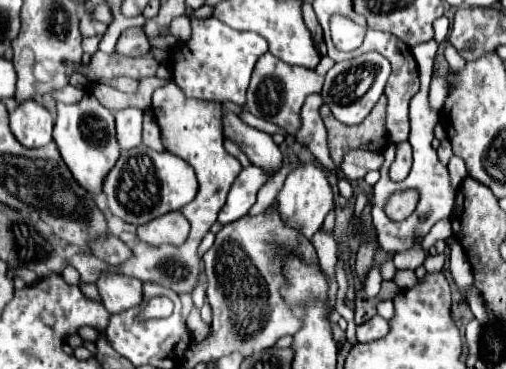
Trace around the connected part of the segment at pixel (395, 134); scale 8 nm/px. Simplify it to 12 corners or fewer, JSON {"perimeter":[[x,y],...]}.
{"perimeter":[[368,31],[356,55],[380,51],[392,63],[386,85],[390,141],[410,133],[408,105],[420,89],[404,41]]}

